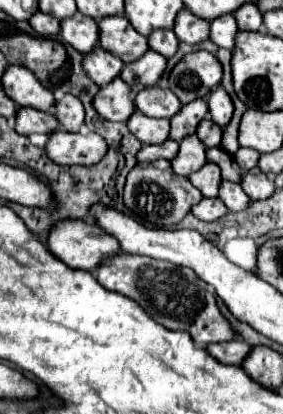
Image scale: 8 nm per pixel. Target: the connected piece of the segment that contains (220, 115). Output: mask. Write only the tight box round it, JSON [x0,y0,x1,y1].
[208,85,234,127]

